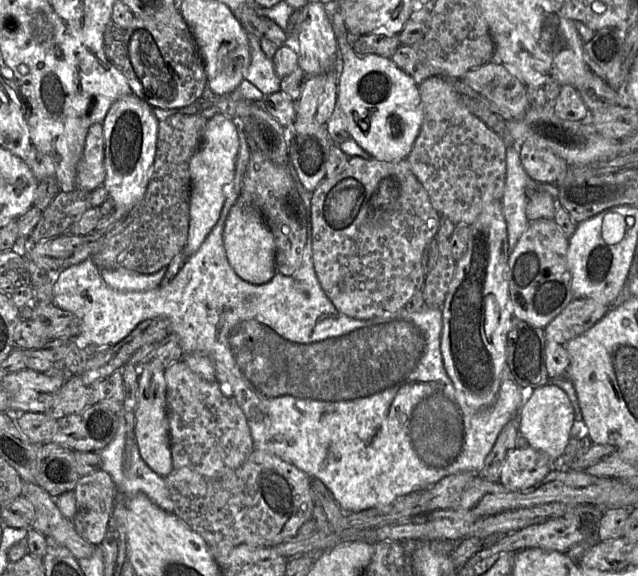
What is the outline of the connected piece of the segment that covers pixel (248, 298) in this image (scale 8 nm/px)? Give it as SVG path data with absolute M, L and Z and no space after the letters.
M237 123L236 126L239 151L235 165L235 176L229 185L228 195L226 196L220 217L200 248L186 260L180 271L169 284L142 292L119 291L107 285L102 277L101 269L91 258L61 270L59 273L50 273L53 274L52 292L54 303L59 308L73 313L80 320L81 332L75 339L79 339L81 343L94 344L99 348L109 347L124 340L141 322L159 316L167 317L171 322L171 333L177 334L180 338L183 355L193 353L204 354L212 360L216 381L220 384L220 388L226 395L234 397L244 413L255 449L271 453L306 473L311 479L320 480L331 492L345 513L388 507L394 504L400 497L434 486L446 476L460 472L478 473L483 468L485 459L491 452L502 429L510 420L518 416L522 406L529 400L533 389L525 388L521 390L514 381L506 364L494 404L481 410L470 408L463 397L458 395L444 368L440 347L442 308L425 307L423 294L419 290L414 293L402 309L395 313L367 320L354 319L342 314L325 294L315 273L312 256L311 229L308 232L302 264L293 275L286 276L276 272L269 282L261 285L251 284L242 280L228 262L223 241L225 222L230 209L241 195L243 178L251 157L248 139L242 127Z

